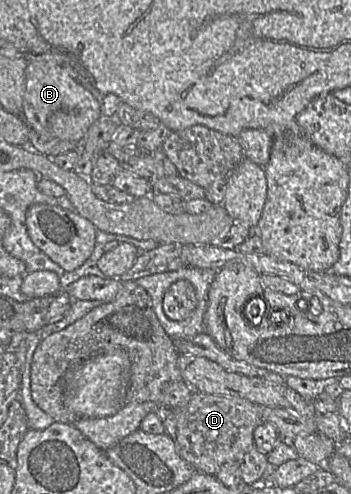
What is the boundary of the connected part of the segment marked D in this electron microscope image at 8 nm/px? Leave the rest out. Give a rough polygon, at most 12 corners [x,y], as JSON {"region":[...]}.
{"region":[[192,391],[172,410],[177,452],[215,476],[240,462],[260,406]]}

